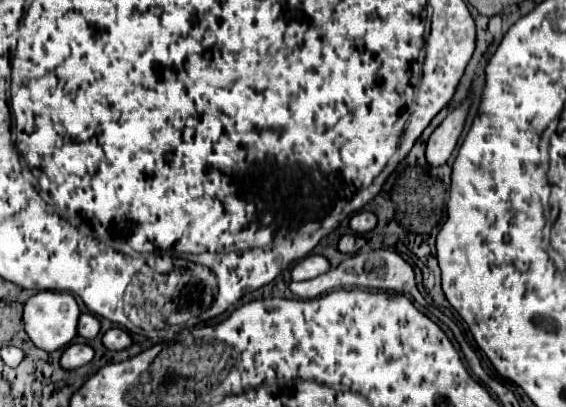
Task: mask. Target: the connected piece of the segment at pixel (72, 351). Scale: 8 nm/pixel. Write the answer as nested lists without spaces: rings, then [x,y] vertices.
[[[72,343],[66,347],[66,351],[62,353],[62,359],[60,359],[60,367],[66,369],[66,371],[72,371],[72,369],[78,369],[86,363],[90,363],[94,357],[94,349],[90,345],[82,345],[82,343]]]

